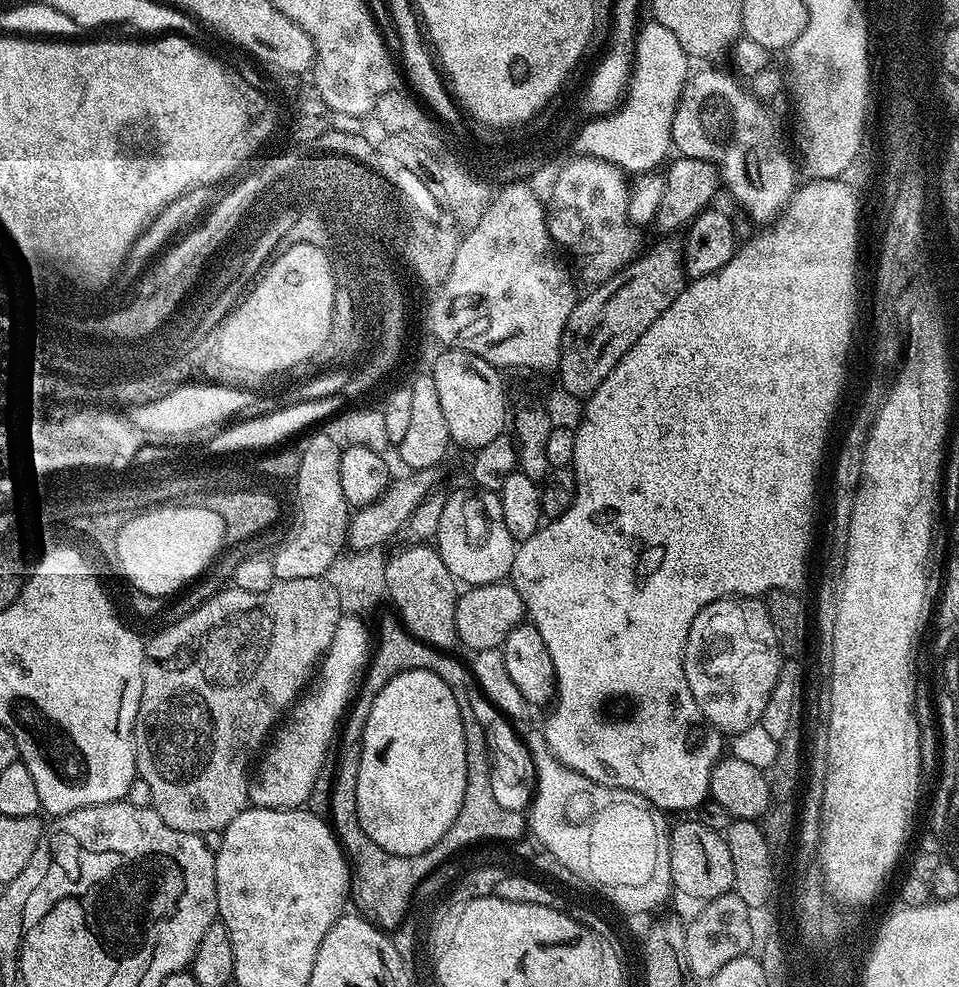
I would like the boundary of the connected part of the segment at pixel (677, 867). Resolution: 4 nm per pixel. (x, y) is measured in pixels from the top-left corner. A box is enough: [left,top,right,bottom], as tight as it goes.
[666,818,734,902]

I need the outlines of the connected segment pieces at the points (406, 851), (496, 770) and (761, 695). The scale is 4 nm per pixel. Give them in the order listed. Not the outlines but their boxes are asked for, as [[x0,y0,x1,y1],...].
[[356,668,466,856],[463,681,536,814],[684,596,782,734]]

